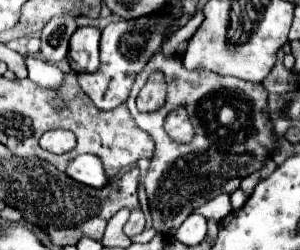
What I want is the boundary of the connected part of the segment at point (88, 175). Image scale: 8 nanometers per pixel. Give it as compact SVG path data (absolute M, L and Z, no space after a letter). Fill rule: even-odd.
M82 154L82 156L76 156L76 160L70 160L66 174L92 188L102 188L106 184L102 162L94 154Z

